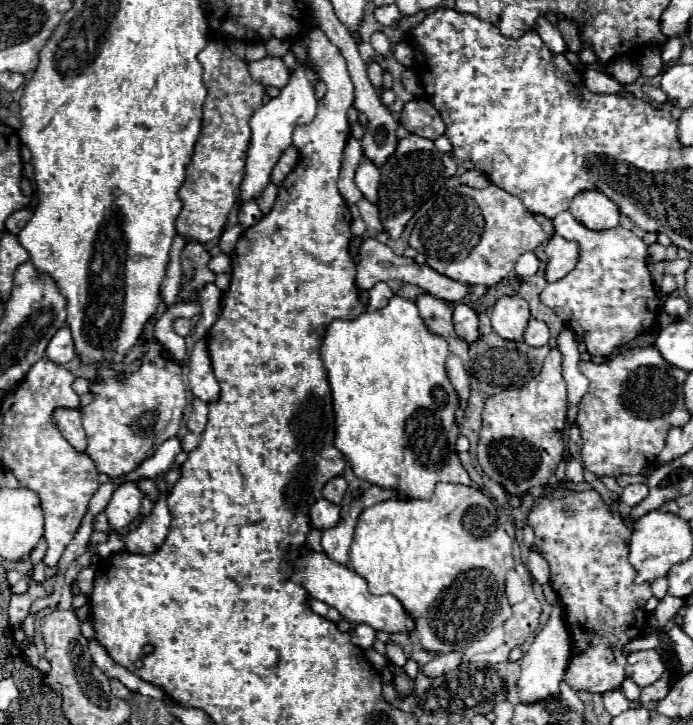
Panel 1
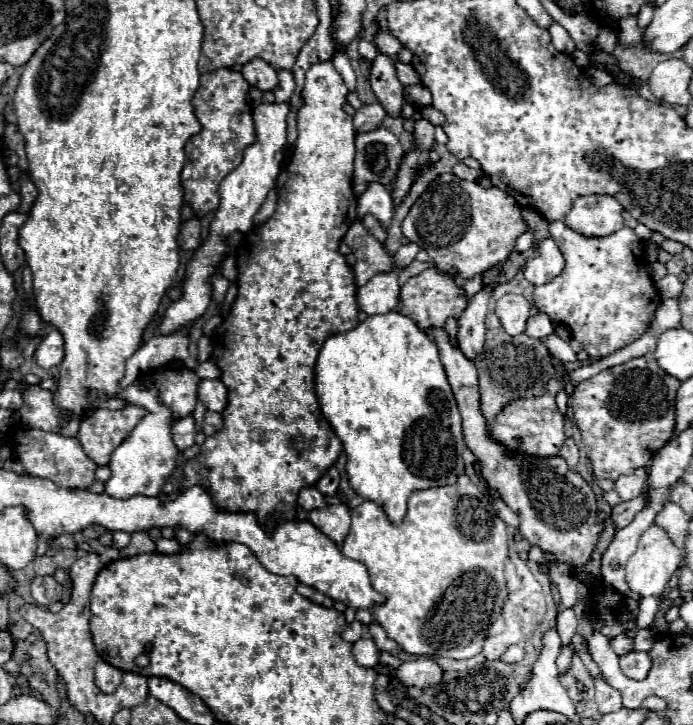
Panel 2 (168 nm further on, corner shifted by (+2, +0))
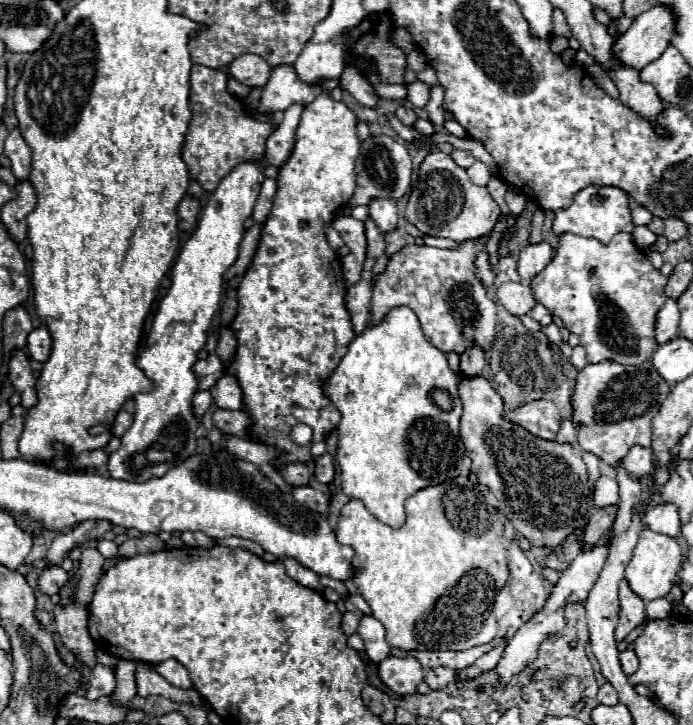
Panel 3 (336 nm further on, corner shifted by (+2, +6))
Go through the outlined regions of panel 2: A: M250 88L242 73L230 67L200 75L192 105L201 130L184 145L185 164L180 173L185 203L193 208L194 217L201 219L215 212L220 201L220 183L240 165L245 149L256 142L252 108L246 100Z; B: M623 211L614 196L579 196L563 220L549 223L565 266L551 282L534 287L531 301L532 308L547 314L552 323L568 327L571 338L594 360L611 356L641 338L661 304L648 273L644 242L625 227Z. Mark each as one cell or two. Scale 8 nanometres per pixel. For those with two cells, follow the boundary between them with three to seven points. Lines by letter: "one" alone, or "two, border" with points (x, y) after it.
A: one
B: two, border (562, 221), (579, 233), (595, 237), (609, 235), (620, 227), (624, 227)

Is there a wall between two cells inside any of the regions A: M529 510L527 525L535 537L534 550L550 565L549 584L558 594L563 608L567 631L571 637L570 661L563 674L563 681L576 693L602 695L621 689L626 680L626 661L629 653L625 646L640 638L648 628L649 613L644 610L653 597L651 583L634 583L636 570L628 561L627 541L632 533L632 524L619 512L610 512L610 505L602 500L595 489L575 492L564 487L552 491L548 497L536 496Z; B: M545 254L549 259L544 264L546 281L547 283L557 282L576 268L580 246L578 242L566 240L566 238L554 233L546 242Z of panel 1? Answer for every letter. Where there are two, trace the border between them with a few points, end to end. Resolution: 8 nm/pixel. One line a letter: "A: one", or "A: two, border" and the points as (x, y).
A: one
B: one

